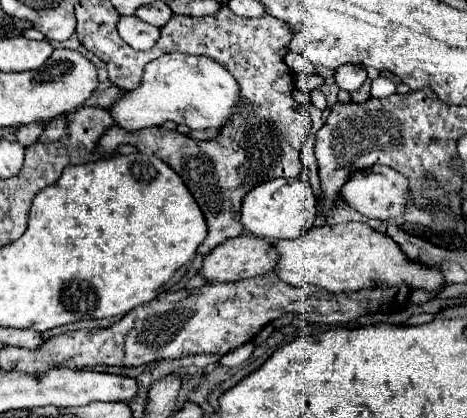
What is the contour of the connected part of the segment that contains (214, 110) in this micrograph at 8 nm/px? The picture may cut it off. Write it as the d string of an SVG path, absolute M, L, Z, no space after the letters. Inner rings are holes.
M164 54L146 64L138 88L124 92L108 106L114 122L124 130L142 130L162 126L166 120L186 124L190 130L220 128L232 116L238 104L238 82L216 60L190 54ZM164 120L164 122L158 122Z

